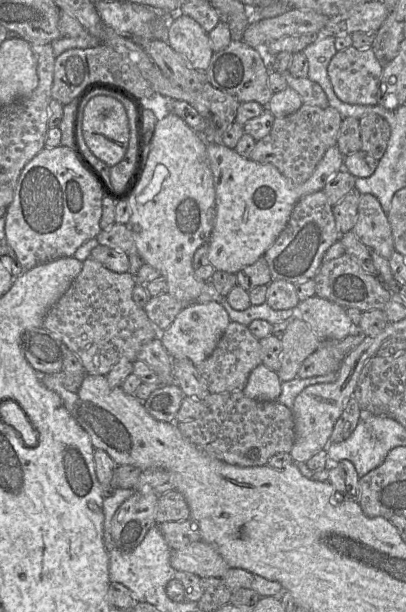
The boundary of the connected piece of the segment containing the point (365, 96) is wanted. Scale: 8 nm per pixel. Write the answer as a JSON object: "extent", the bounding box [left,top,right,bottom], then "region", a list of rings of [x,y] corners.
{"extent":[328,46,383,105],"region":[[[353,46],[338,51],[328,66],[328,75],[337,97],[348,104],[379,105],[380,83],[383,66],[376,58],[372,47],[357,49]]]}

